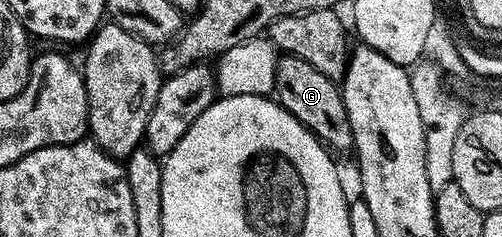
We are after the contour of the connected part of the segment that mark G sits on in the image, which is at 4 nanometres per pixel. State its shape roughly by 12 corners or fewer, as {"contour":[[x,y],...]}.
{"contour":[[293,55],[275,98],[325,147],[353,150],[337,80]]}

